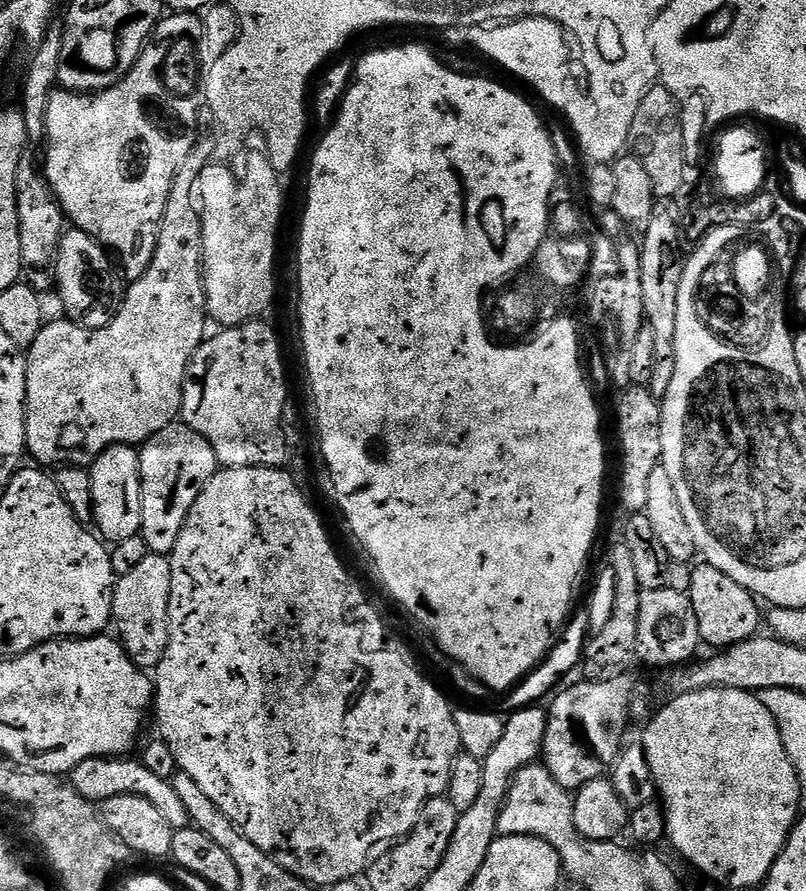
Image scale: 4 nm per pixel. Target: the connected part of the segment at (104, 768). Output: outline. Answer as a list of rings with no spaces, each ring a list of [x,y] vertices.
[[[131,755],[86,758],[86,762],[72,769],[70,783],[78,790],[78,794],[82,794],[82,798],[91,800],[97,806],[103,804],[106,798],[114,798],[118,794],[134,794],[138,798],[146,798],[146,802],[154,805],[162,813],[162,818],[170,822],[173,830],[189,827],[186,806],[178,799],[171,780],[158,778],[158,774],[146,770],[144,763]]]

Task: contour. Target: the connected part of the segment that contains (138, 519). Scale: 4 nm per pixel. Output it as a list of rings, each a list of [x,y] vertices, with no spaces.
[[[115,444],[90,465],[90,491],[94,494],[92,524],[109,545],[140,535],[142,526],[142,482],[140,454],[133,445]]]

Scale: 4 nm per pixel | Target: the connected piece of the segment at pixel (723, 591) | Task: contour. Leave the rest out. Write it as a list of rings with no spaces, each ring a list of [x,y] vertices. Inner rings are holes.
[[[703,562],[697,563],[692,569],[690,590],[687,593],[692,599],[694,614],[698,618],[700,639],[707,647],[709,644],[712,650],[733,648],[743,640],[752,639],[761,631],[762,612],[760,616],[761,605],[757,597],[738,586],[734,578],[722,574],[722,570]]]

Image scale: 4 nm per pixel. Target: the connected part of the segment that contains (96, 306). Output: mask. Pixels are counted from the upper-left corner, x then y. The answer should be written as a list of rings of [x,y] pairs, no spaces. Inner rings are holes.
[[[69,227],[64,235],[60,237],[60,244],[56,247],[54,261],[54,292],[55,295],[60,295],[65,310],[69,312],[65,313],[69,317],[78,318],[78,322],[83,328],[105,328],[118,314],[118,310],[124,301],[125,291],[125,281],[122,279],[121,273],[118,271],[108,249],[90,234],[86,234],[81,228]]]

